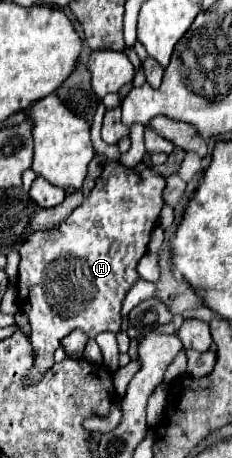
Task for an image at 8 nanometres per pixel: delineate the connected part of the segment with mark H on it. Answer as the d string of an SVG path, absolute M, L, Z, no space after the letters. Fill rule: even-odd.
M110 161L102 171L102 177L98 177L90 197L80 207L76 207L72 215L60 223L60 227L32 233L28 241L20 247L22 261L18 267L18 285L26 285L28 295L20 295L18 303L22 305L22 311L26 311L30 317L30 341L36 353L29 384L39 382L46 372L50 371L50 367L54 365L54 351L58 349L60 341L74 329L86 331L88 337L96 337L102 331L120 331L122 301L134 281L138 281L136 265L146 255L150 233L164 205L164 187L164 175L154 173L144 163L124 167L118 161Z

